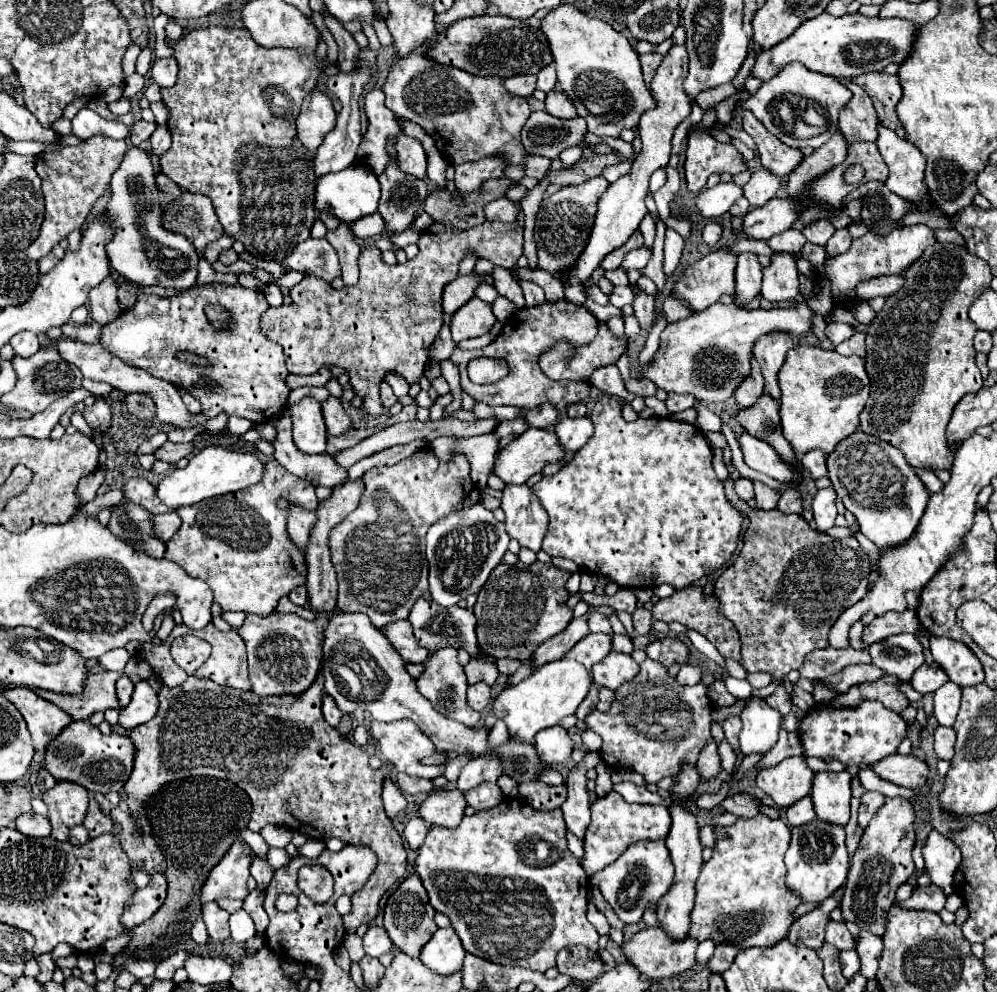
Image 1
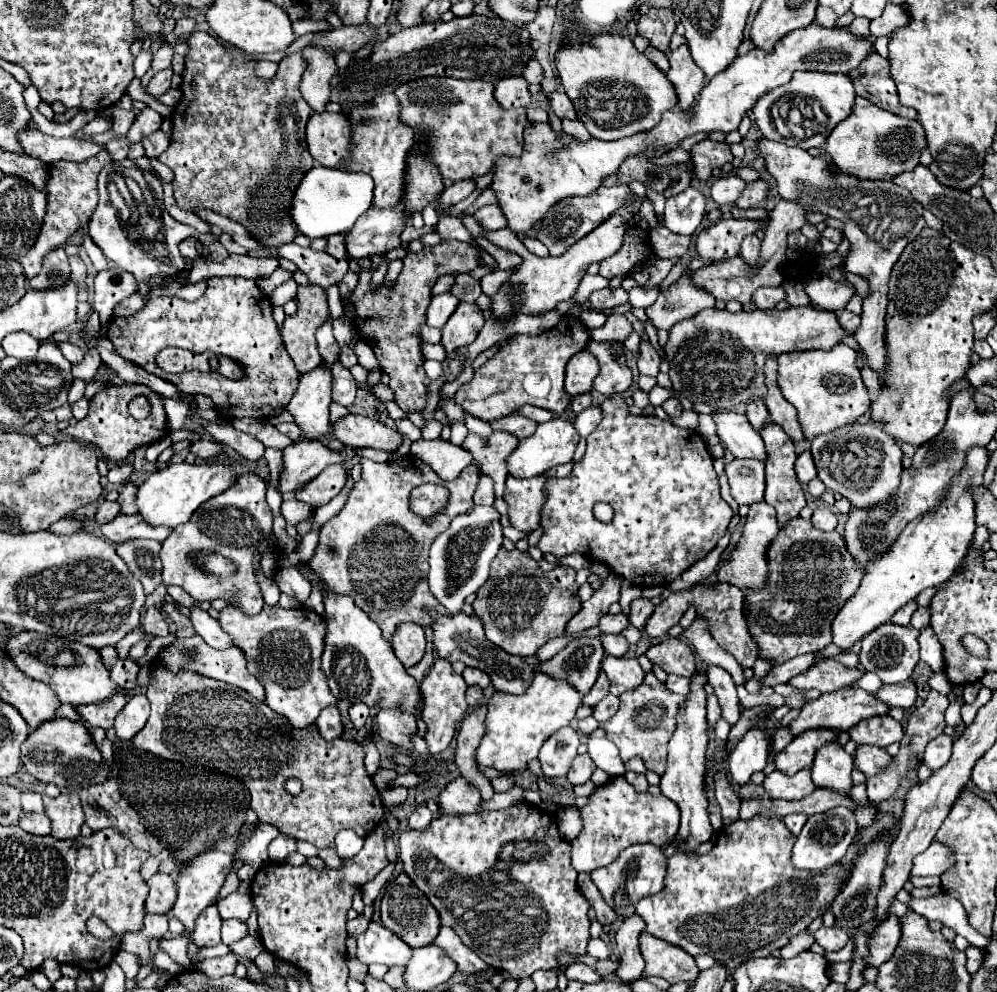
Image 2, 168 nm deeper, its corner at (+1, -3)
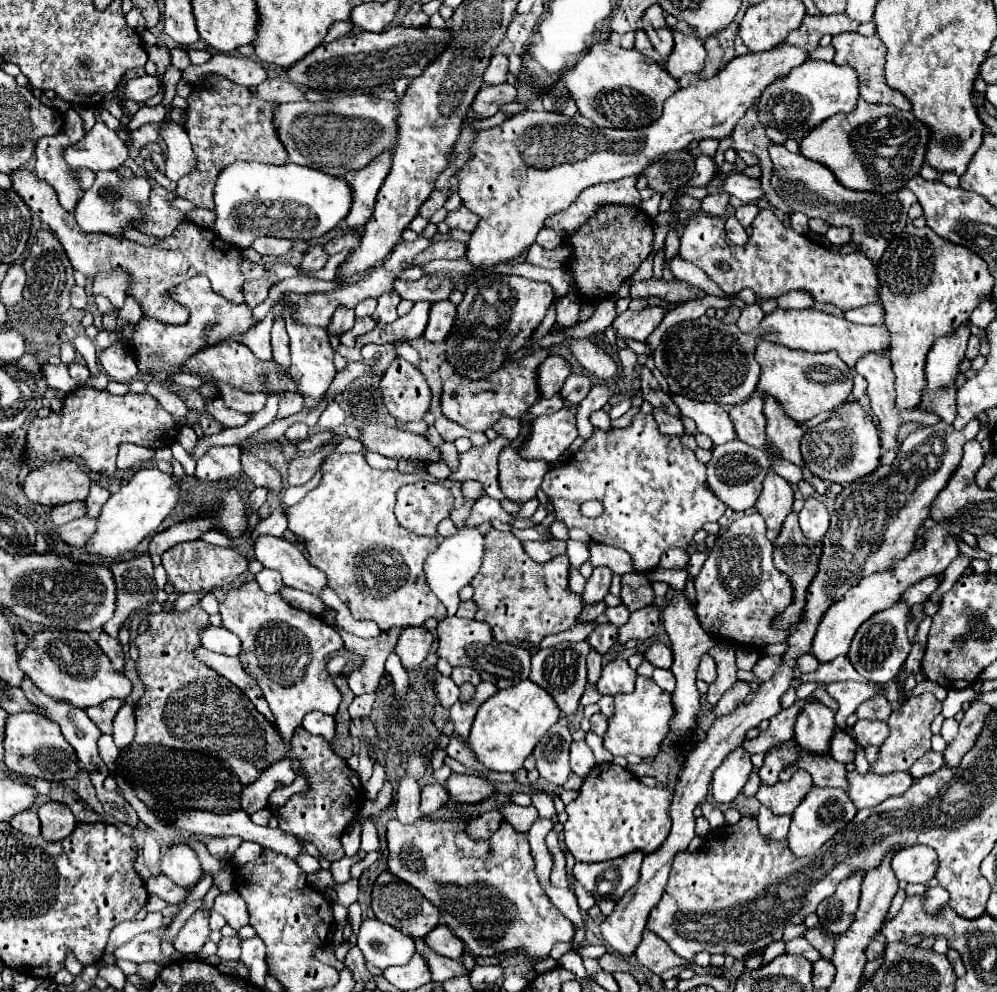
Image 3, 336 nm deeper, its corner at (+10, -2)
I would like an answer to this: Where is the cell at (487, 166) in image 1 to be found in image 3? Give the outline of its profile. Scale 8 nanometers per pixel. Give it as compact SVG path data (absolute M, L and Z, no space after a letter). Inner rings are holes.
M431 191L431 195L427 197L427 201L421 205L421 209L419 209L419 215L421 217L425 217L425 219L429 219L437 209L441 209L443 205L445 205L445 201L447 201L447 197L441 193L441 191Z

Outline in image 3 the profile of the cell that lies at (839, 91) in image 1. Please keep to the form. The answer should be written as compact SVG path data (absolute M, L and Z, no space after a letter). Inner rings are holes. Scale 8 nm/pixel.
M805 61L803 65L795 67L785 79L769 85L759 101L759 119L761 123L767 127L767 135L775 141L775 143L783 143L789 133L785 129L779 127L771 127L767 125L771 121L771 107L769 107L769 99L773 97L781 97L783 93L797 93L799 97L803 97L805 101L809 101L811 105L811 129L815 125L819 125L821 121L825 121L831 115L837 113L849 113L853 111L853 107L857 107L857 99L859 99L859 81L857 81L857 71L853 71L853 67L841 67L835 63L825 63L825 61Z

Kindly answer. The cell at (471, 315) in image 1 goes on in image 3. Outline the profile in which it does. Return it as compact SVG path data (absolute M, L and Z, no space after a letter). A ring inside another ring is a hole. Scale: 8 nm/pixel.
M449 299L431 303L429 323L425 327L423 337L427 341L435 341L435 343L445 341L445 337L449 335L449 329L453 327L453 319L455 319L455 305Z

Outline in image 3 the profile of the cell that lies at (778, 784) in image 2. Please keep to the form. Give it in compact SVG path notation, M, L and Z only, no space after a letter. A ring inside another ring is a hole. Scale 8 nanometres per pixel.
M799 769L789 781L777 781L771 787L761 785L755 797L775 815L791 815L795 807L803 801L803 797L809 793L811 785L811 775Z

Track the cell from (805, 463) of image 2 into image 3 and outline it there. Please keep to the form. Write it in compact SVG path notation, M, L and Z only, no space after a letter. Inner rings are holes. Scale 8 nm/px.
M729 441L721 447L713 447L713 457L707 463L707 481L711 491L731 509L731 511L747 511L749 507L755 505L759 491L761 491L761 483L767 475L767 471L776 471L779 476L785 479L791 485L797 485L803 479L803 471L785 461L785 459L777 459L771 457L769 453L763 453L751 445L745 445L741 441Z

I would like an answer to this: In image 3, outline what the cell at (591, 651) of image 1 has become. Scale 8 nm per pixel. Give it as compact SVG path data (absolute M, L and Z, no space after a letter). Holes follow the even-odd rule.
M563 641L557 643L555 647L547 647L541 649L539 653L535 653L531 657L531 675L529 679L533 683L537 683L539 687L543 687L553 701L557 703L559 711L563 715L573 715L579 709L579 699L585 691L587 685L587 669L585 669L585 657L589 653L589 643L581 641L581 643L571 643L571 641Z

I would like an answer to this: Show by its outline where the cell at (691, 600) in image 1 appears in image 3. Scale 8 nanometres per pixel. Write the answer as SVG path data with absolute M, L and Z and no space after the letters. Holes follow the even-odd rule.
M655 605L633 611L629 617L629 623L625 623L625 627L619 629L617 643L625 645L629 639L645 641L645 639L653 637L657 625L659 625L659 609Z

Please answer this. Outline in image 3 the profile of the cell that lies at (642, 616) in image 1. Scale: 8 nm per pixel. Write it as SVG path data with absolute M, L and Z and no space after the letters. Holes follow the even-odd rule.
M627 573L621 581L621 599L629 607L629 611L643 609L653 603L655 593L651 581L643 573Z

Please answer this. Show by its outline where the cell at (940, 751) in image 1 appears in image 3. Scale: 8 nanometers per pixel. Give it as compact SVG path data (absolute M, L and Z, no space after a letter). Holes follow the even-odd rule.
M927 751L921 759L917 759L913 763L909 773L913 775L913 779L921 779L923 775L929 775L929 773L937 771L941 765L943 765L943 755L935 753L935 751Z

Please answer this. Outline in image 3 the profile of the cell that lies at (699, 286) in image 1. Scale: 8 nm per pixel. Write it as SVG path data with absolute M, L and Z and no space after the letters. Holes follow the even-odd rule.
M651 307L641 313L625 311L615 317L611 327L615 331L617 341L625 341L625 339L645 341L655 331L655 327L661 323L663 317L665 317L665 311L661 307Z

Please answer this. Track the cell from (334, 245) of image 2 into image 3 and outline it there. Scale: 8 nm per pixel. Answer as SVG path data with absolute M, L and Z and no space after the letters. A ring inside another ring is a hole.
M315 245L303 255L303 261L299 265L295 265L295 269L299 269L299 271L319 271L319 269L323 269L325 263L327 263L327 255L325 255L323 247Z

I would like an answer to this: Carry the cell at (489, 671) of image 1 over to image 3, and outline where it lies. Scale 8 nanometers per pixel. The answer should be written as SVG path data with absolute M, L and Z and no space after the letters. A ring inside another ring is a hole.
M453 667L451 679L455 681L455 685L461 685L461 683L465 683L465 681L469 681L469 683L473 683L473 685L479 685L479 683L481 683L481 677L479 677L477 671L473 671L471 667Z

